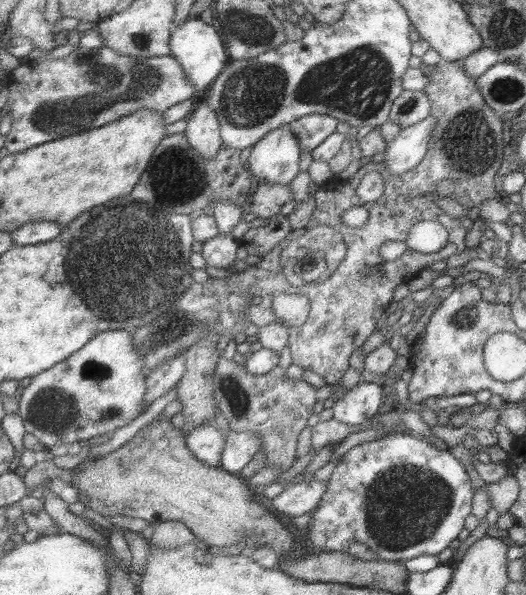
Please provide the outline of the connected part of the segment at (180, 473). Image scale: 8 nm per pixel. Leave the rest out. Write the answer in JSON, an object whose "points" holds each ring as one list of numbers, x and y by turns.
{"points":[[169,419,155,421,123,446,103,456,87,456,84,461,73,469,71,486,78,489,79,502,104,517,112,515,139,517,153,525,160,522,181,521,197,537,203,546,233,547,248,541,248,547,242,550,247,554,257,547,271,547,278,557,291,555,293,537,289,535,287,526,281,525,273,513,257,503,253,489,237,474,227,471,223,467,211,466,197,458,187,444,187,435,182,429,175,429]]}

